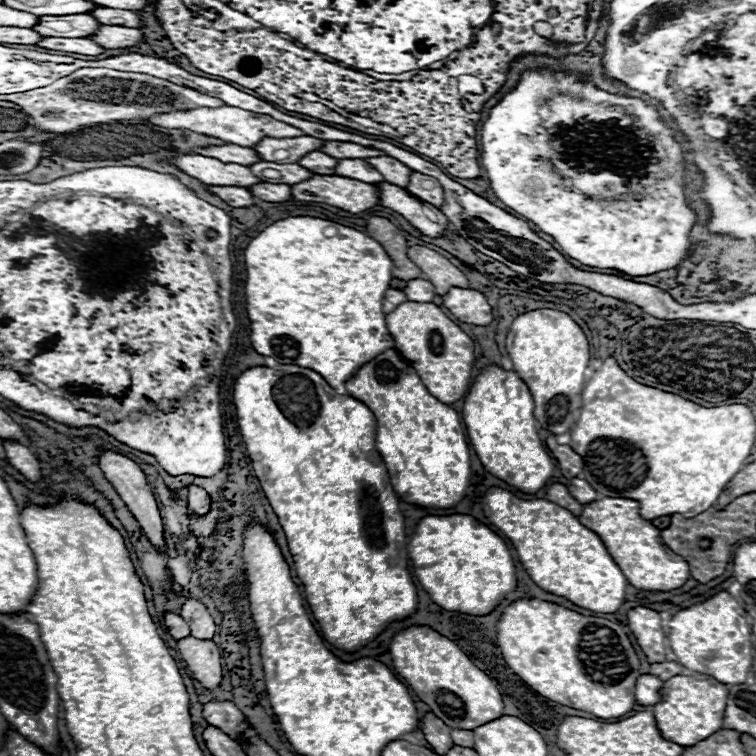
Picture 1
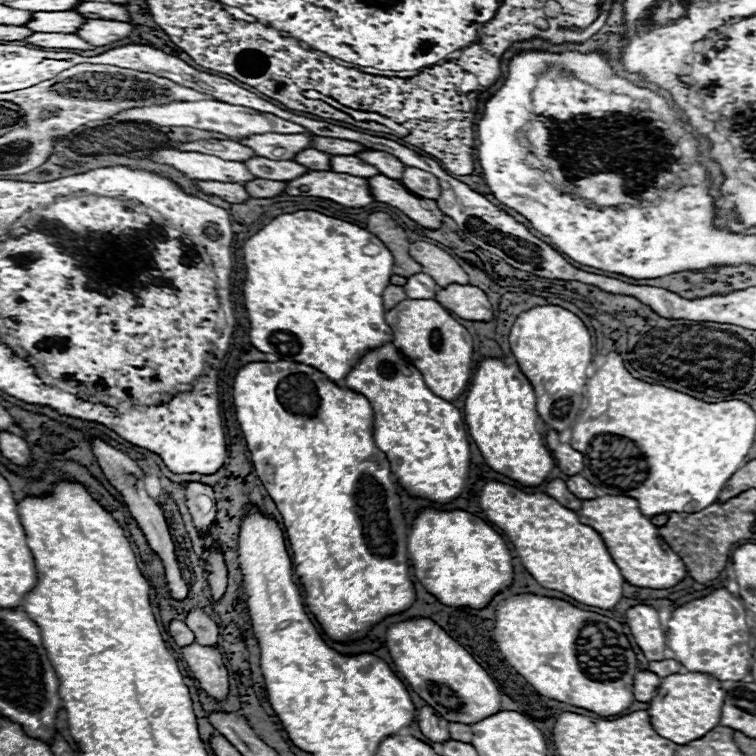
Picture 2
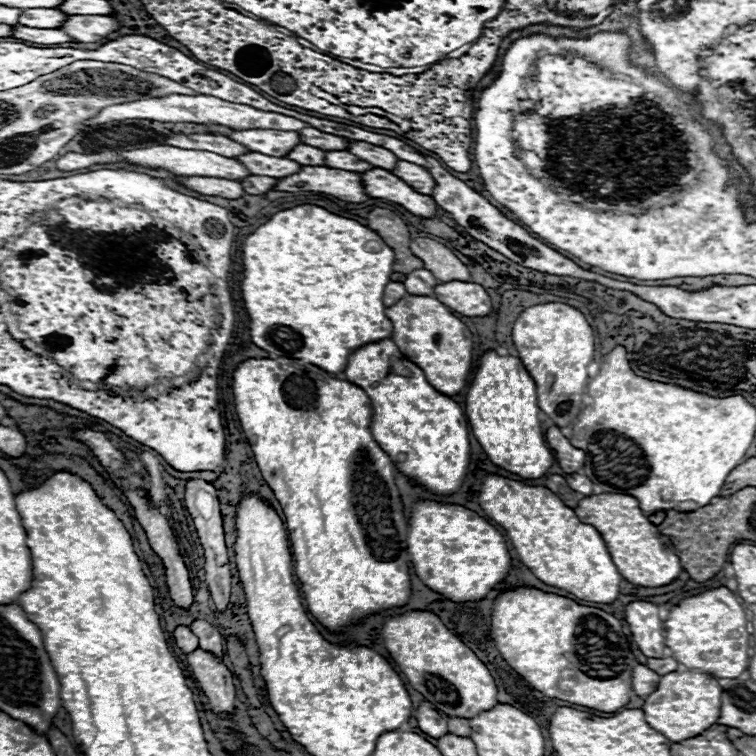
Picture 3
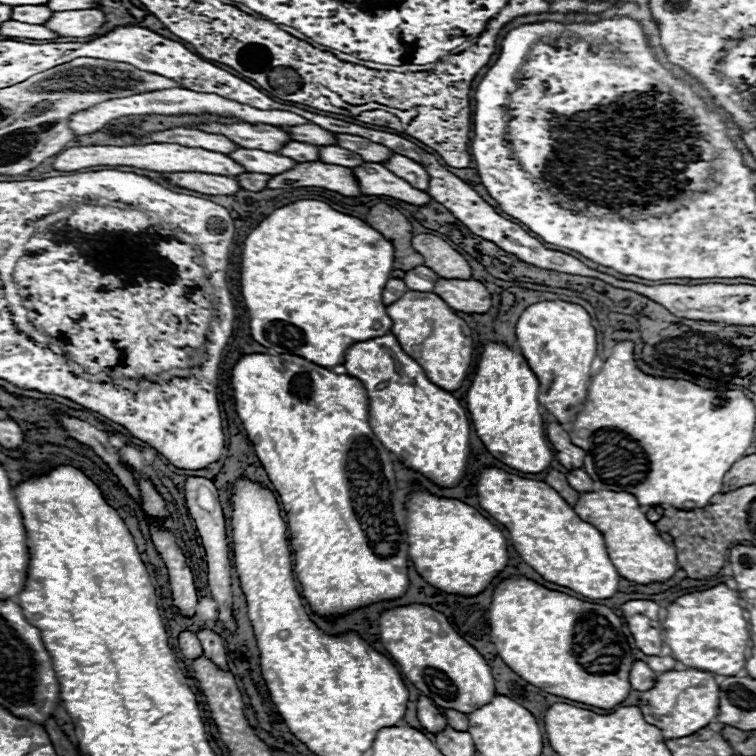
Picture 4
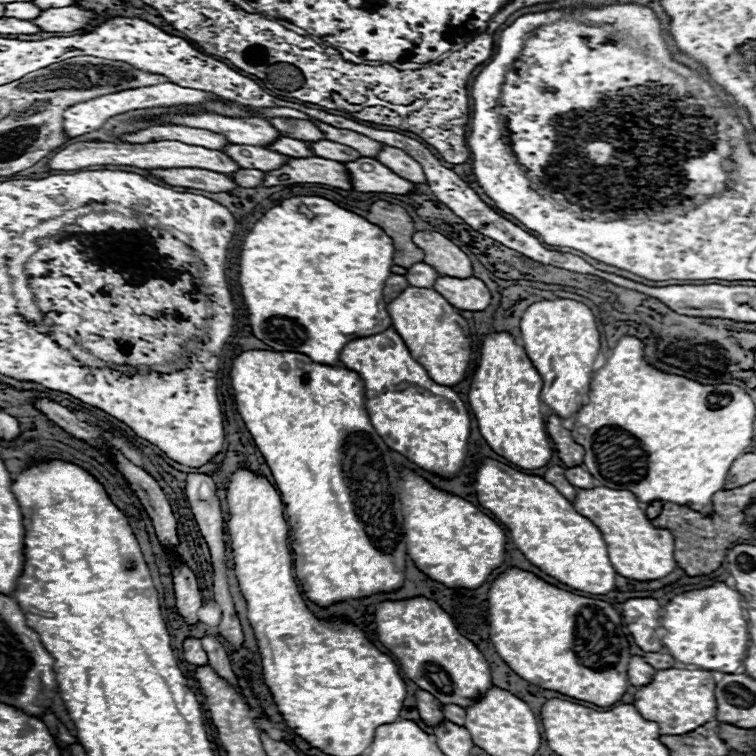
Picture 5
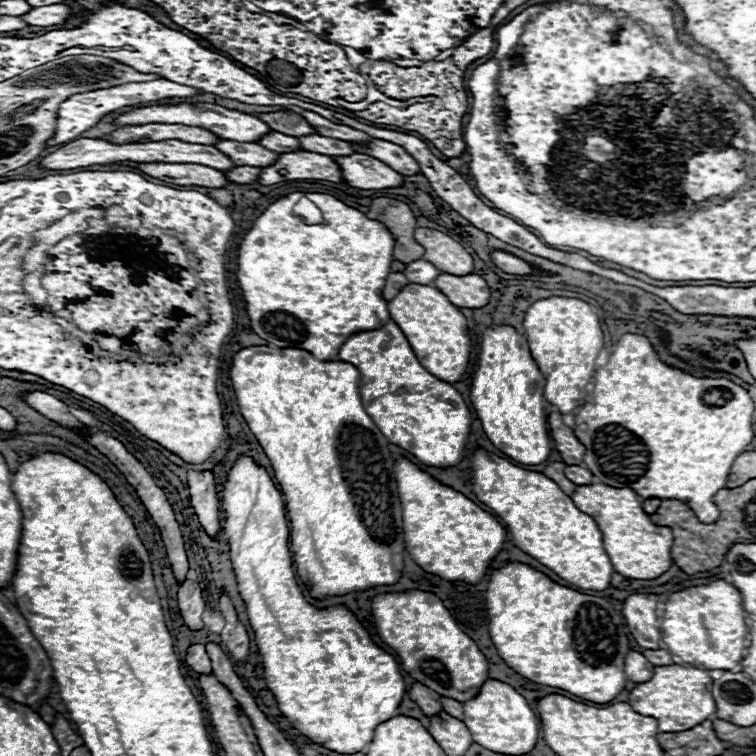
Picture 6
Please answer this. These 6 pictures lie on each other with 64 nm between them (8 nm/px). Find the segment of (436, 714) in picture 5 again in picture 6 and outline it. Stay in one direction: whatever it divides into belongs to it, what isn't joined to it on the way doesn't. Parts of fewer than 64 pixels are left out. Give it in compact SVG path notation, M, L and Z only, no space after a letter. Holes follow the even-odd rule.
M414 682L412 688L408 690L408 696L422 708L422 712L424 712L426 716L434 716L434 714L438 714L438 712L442 710L442 706L440 706L440 696L438 696L436 692L430 692L424 684Z

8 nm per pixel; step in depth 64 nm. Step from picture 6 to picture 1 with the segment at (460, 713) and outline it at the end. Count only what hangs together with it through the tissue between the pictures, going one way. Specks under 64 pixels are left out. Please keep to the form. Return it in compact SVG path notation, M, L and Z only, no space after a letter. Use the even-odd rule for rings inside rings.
M452 728L452 732L450 732L450 734L452 734L454 744L474 748L474 734L472 734L472 730L458 730L458 728Z

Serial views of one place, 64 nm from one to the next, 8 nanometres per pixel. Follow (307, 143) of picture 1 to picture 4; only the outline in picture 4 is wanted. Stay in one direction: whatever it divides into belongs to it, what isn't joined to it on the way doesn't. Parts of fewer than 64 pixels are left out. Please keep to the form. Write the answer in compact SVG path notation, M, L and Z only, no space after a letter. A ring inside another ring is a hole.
M202 122L194 128L200 128L210 134L224 134L234 144L242 148L258 148L264 152L278 152L282 144L290 140L288 132L282 132L280 128L268 126L268 124L222 124L222 122Z

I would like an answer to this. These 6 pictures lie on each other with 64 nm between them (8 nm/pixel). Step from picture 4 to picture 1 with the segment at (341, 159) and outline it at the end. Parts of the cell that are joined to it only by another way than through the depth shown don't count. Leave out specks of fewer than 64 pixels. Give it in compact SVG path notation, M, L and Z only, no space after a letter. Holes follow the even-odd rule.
M340 160L336 164L336 174L354 178L354 180L362 180L368 184L376 184L376 182L384 180L382 174L378 170L374 170L366 160Z

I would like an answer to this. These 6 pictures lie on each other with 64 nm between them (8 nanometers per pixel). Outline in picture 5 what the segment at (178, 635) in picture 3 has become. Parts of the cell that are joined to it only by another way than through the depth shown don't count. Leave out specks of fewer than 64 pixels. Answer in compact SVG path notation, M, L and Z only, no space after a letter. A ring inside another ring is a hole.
M186 638L186 642L184 642L184 660L194 664L194 666L208 664L208 656L202 650L202 644L200 644L198 638Z

